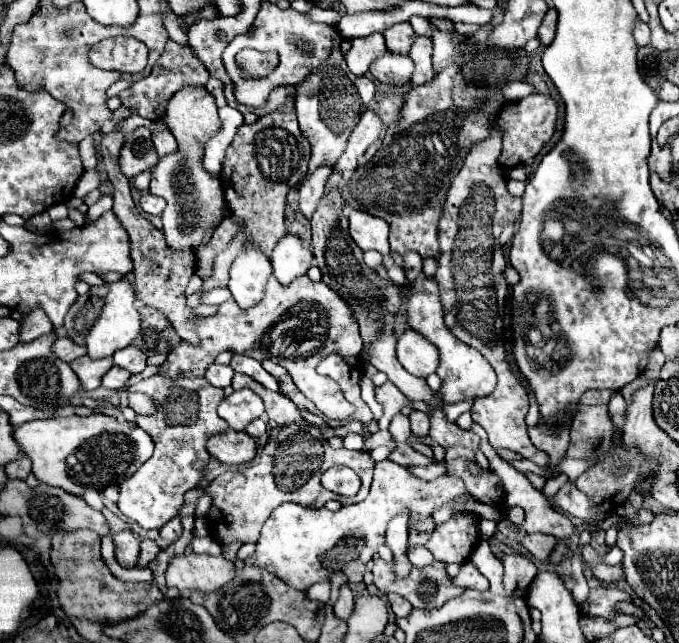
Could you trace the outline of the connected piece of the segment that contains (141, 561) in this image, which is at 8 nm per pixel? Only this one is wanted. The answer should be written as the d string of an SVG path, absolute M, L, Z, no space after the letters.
M144 539L144 541L140 543L140 557L138 557L138 565L140 565L140 567L146 567L146 565L154 559L154 555L158 555L158 551L160 551L160 547L156 545L156 541Z

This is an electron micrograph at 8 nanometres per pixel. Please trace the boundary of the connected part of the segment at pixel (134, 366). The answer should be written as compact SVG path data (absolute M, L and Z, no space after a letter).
M134 345L124 347L114 355L114 365L128 369L130 373L140 373L146 367L146 353Z

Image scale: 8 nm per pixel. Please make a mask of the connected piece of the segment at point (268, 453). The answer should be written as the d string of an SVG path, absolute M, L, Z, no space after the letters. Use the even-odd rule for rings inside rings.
M298 427L298 429L300 433L292 435L288 441L284 441L278 447L270 445L272 441L268 441L268 445L260 449L252 467L234 467L232 471L222 473L208 485L206 493L210 493L212 497L212 509L210 509L210 515L206 515L206 519L210 523L210 535L220 545L228 545L232 541L256 543L264 521L278 505L286 501L298 503L302 507L320 509L330 499L336 499L342 505L350 505L350 503L362 501L368 495L370 483L372 483L372 471L374 471L374 461L370 459L368 453L330 449L328 441L322 439L318 429L314 427ZM334 465L346 465L358 473L358 477L362 479L362 487L358 495L340 497L322 487L320 483L322 473Z

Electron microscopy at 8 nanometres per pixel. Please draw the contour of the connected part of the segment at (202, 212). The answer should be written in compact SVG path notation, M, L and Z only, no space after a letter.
M186 87L170 99L164 121L178 143L178 151L158 161L152 171L150 193L166 199L166 209L162 213L162 233L166 237L166 243L174 251L196 249L202 245L204 235L220 221L220 215L226 209L220 181L212 179L210 173L198 165L198 151L204 149L206 141L216 135L221 127L214 97L204 91L204 87Z

